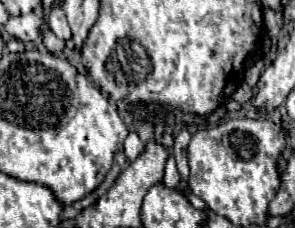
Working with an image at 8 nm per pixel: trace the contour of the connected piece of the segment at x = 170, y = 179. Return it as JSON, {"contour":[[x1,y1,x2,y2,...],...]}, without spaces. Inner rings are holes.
{"contour":[[170,156,170,158,168,158,168,164,166,164,164,186,166,186,166,188,176,188,178,180,180,180,180,176,178,176,178,170,176,170,176,162,174,162,174,158]]}

